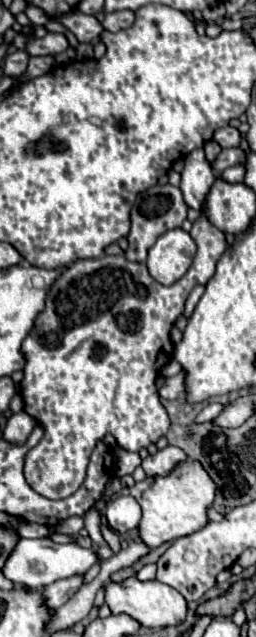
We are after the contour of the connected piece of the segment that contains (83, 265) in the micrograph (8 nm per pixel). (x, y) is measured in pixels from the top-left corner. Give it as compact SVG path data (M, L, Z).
M203 212L201 218L193 222L189 234L197 244L195 260L187 274L169 288L153 280L145 264L131 262L123 254L75 260L65 266L59 278L55 278L51 284L45 298L45 308L39 312L29 336L21 346L21 354L25 358L25 378L21 382L25 412L45 426L41 442L29 450L25 458L25 478L37 494L51 500L61 500L75 494L87 476L89 456L95 442L107 432L111 432L119 446L129 452L139 452L167 434L171 422L159 400L155 380L161 368L173 360L175 346L171 342L171 328L183 314L189 292L199 284L205 286L205 282L211 280L215 266L227 248L223 232L219 232Z

